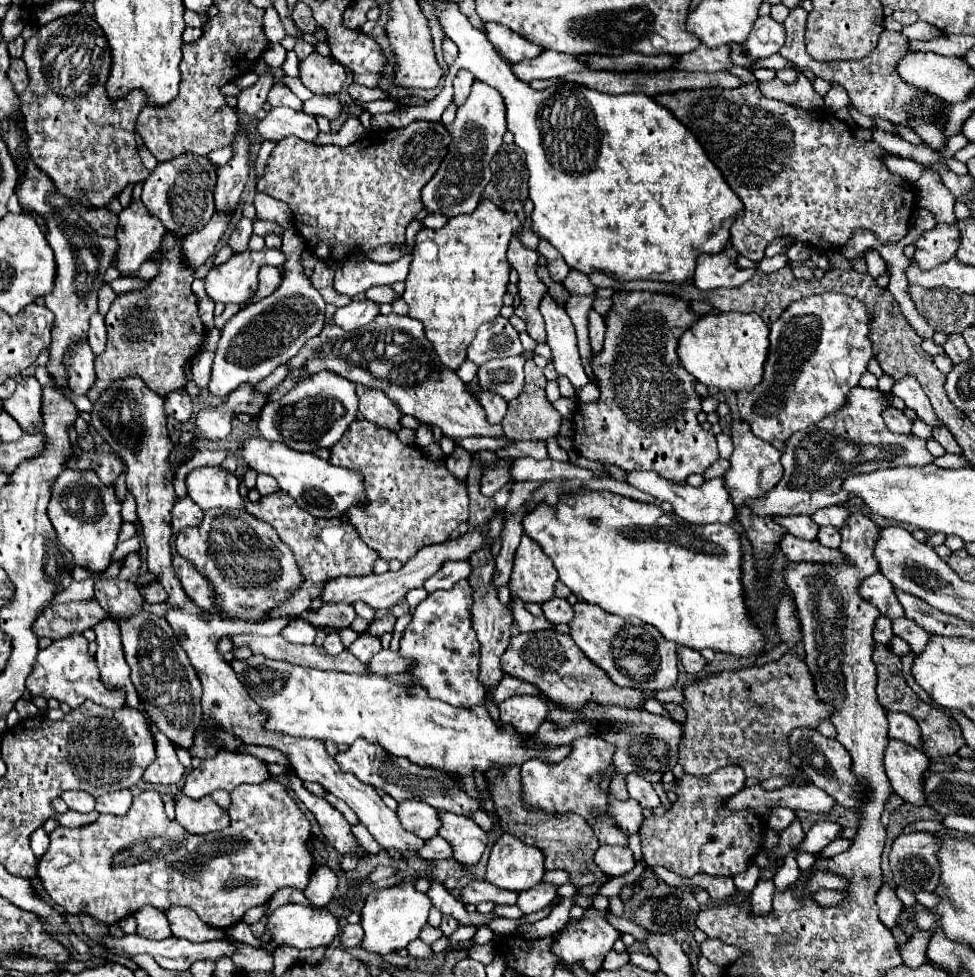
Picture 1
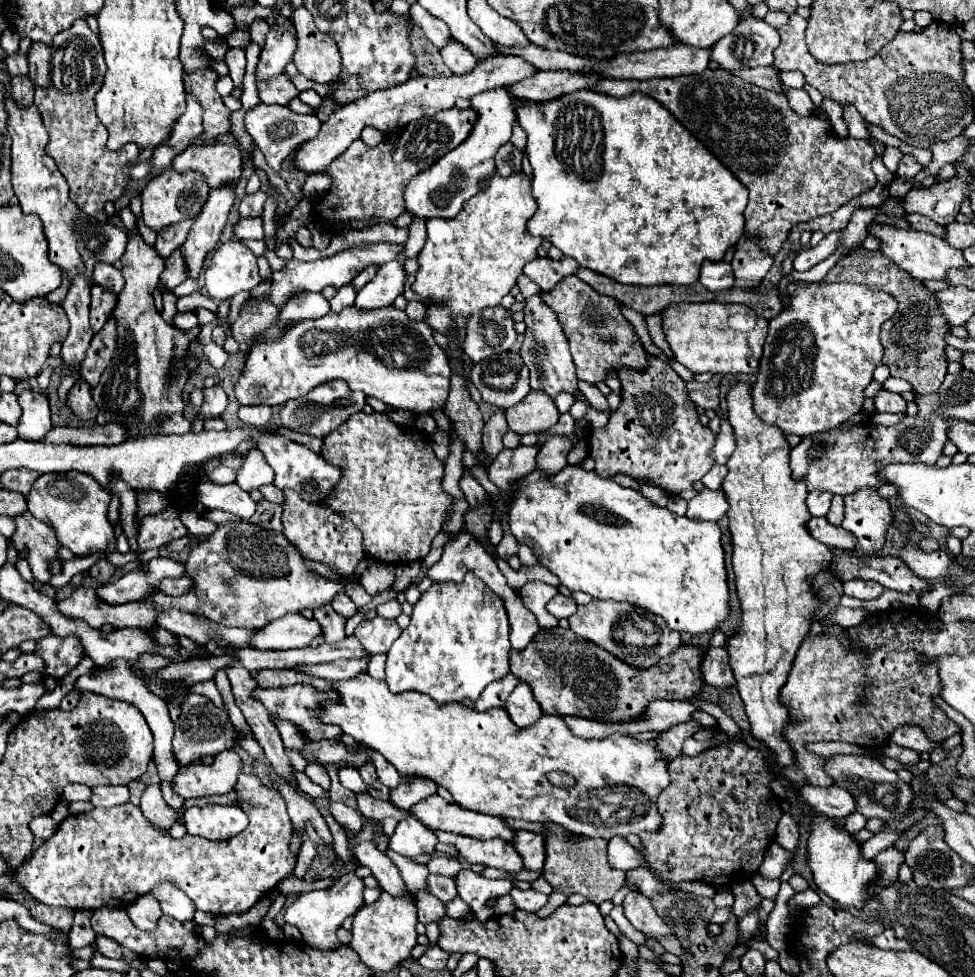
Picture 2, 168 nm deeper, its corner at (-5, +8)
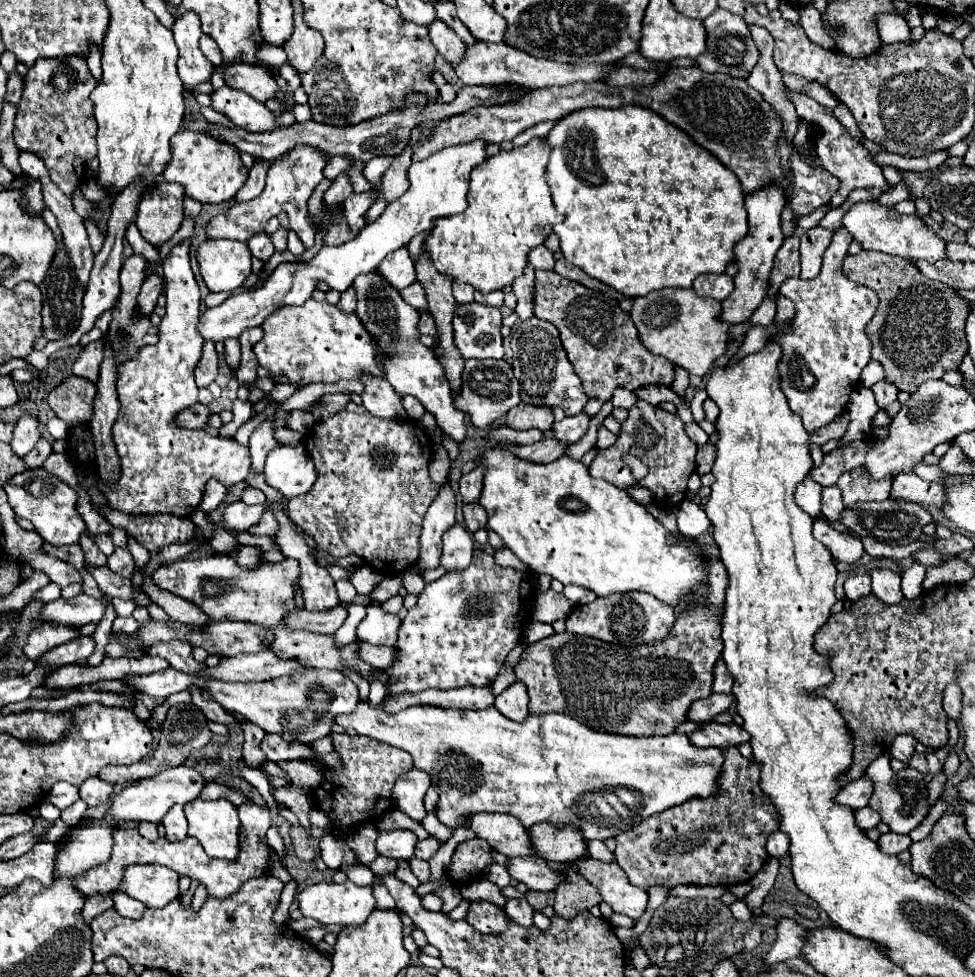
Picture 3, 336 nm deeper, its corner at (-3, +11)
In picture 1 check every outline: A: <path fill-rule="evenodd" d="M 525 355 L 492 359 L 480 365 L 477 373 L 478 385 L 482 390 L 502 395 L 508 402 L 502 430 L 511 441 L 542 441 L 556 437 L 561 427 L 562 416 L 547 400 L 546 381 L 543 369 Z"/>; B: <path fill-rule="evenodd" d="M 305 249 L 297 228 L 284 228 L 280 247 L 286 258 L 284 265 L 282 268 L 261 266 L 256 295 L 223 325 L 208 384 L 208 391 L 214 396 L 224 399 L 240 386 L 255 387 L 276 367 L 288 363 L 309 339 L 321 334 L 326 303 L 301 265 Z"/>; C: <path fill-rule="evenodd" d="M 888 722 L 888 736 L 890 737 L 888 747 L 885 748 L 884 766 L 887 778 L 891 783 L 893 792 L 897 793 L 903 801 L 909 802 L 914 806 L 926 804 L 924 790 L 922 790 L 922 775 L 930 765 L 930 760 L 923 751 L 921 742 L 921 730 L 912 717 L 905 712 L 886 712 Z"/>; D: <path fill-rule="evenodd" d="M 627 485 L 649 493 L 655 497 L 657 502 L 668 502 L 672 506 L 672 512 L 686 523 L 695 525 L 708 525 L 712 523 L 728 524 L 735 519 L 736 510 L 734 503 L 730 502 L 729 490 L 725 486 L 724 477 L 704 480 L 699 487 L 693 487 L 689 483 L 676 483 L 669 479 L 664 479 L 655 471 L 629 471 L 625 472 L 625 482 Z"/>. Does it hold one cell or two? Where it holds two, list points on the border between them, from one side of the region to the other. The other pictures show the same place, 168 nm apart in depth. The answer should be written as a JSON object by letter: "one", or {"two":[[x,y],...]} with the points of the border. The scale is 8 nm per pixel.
{"A":{"two":[[527,359],[523,366],[522,389],[517,396],[508,402]]},"B":{"two":[[282,268],[277,288],[270,294],[248,304]]},"C":{"two":[[890,738],[903,739],[919,748]]},"D":"one"}

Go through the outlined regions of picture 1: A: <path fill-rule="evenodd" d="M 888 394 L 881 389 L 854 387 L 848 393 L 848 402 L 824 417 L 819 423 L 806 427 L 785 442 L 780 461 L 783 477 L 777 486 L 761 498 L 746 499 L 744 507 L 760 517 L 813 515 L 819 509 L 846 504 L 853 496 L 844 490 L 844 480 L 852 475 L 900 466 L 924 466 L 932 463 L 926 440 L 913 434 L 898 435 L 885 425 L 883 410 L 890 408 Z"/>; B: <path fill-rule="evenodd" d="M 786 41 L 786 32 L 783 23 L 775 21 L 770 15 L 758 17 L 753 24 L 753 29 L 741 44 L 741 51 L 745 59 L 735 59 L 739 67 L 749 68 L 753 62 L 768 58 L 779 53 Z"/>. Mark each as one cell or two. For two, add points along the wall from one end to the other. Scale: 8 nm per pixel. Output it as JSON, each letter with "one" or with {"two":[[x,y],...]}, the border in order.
{"A":"one","B":"one"}

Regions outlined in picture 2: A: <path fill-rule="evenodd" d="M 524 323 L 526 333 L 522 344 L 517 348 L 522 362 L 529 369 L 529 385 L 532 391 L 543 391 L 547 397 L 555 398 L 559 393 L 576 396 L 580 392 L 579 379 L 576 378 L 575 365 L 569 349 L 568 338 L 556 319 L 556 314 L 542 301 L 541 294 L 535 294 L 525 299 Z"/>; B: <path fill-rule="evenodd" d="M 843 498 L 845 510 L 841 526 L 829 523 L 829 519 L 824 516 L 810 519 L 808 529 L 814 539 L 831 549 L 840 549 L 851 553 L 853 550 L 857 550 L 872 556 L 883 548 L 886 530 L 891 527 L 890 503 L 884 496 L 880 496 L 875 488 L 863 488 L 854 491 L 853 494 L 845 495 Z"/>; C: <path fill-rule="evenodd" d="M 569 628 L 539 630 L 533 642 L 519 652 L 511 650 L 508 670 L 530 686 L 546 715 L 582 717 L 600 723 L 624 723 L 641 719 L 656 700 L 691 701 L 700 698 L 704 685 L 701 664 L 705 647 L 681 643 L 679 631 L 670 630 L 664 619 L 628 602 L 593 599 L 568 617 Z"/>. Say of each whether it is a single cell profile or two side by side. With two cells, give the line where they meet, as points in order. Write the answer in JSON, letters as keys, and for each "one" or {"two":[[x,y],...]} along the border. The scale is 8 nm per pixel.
{"A":"one","B":{"two":[[841,525],[853,535],[855,549]]},"C":{"two":[[569,628],[579,636],[594,642],[637,667],[651,666],[681,645]]}}

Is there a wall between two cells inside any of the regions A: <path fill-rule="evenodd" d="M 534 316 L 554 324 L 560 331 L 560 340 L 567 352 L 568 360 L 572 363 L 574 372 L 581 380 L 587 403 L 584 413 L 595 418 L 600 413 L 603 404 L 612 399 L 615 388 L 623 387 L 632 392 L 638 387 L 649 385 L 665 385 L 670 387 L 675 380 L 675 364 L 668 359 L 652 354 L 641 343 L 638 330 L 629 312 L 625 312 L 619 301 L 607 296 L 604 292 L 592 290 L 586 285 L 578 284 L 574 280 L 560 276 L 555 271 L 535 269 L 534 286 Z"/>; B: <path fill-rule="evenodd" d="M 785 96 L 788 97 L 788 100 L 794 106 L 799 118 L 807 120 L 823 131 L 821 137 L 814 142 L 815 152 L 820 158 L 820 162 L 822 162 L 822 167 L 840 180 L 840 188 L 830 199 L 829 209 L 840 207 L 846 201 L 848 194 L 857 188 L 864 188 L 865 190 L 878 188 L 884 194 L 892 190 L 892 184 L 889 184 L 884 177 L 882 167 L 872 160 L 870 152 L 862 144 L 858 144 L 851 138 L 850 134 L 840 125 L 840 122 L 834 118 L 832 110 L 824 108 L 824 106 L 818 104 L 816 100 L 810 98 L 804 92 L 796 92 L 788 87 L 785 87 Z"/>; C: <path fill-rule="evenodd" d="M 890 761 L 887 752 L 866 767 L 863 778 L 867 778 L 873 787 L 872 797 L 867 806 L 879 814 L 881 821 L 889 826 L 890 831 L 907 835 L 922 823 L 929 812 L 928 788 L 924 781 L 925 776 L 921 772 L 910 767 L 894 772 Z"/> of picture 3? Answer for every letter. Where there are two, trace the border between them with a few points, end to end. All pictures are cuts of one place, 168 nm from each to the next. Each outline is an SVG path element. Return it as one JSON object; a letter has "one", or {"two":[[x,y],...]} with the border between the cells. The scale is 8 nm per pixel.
{"A":"one","B":"one","C":"one"}

